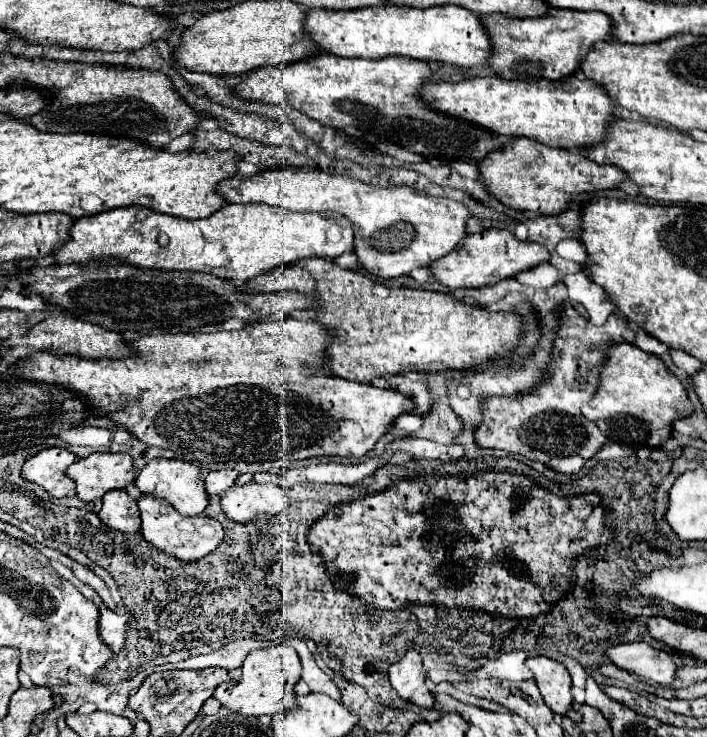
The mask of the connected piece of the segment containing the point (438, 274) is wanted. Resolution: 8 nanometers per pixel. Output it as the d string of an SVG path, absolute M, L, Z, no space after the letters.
M489 228L489 230L483 230L481 234L469 234L463 240L463 244L459 244L449 256L443 256L441 260L437 260L437 264L431 264L431 270L433 270L435 278L445 286L483 288L483 286L513 278L519 272L531 270L543 262L549 262L549 258L551 258L551 254L545 246L529 242L529 240L519 240L509 230Z

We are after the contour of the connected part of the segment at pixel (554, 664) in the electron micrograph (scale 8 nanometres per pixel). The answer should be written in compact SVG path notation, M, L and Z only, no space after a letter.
M533 656L527 658L527 668L533 672L537 688L541 690L541 696L545 700L545 704L565 716L571 710L571 676L567 672L567 668L551 658L545 656Z

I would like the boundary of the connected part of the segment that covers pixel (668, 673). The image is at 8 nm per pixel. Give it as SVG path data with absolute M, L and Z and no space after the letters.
M645 642L619 644L609 648L607 656L615 666L661 686L671 686L677 680L677 670L683 666L677 662L675 654L653 648Z

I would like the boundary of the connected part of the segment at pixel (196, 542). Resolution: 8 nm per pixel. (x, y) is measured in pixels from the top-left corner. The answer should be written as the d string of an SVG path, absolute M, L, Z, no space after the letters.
M141 496L139 510L141 510L141 534L143 534L143 538L181 562L201 560L203 556L211 554L223 542L221 524L205 514L193 516L193 518L181 516L169 502L159 500L155 496Z

